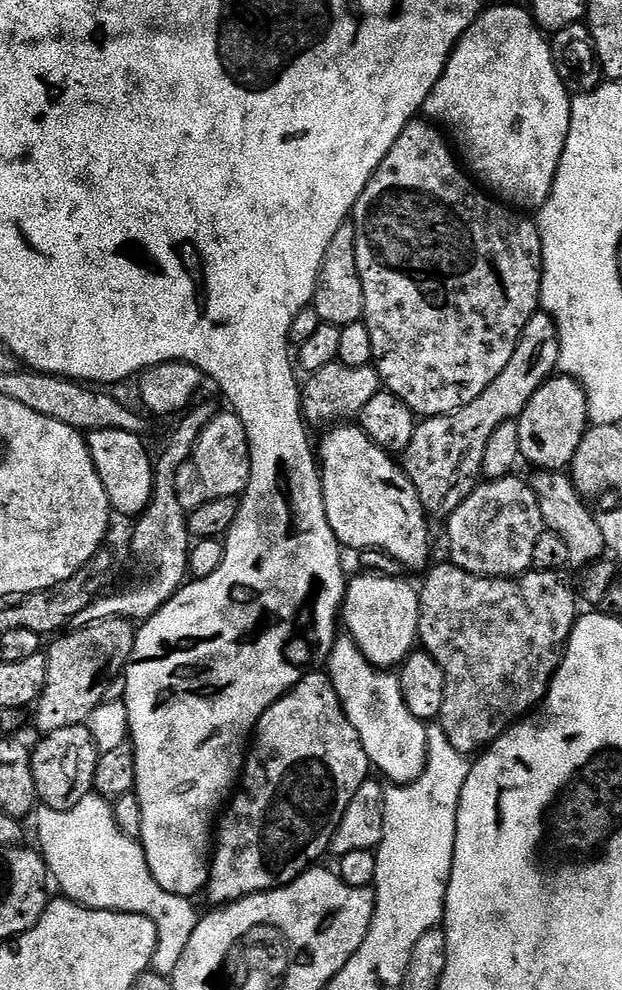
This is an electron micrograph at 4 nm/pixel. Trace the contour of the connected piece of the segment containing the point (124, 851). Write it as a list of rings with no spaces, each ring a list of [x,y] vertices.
[[[90,794],[78,802],[70,810],[54,810],[43,806],[34,812],[36,820],[36,836],[40,839],[38,851],[44,858],[48,875],[61,888],[67,899],[81,904],[83,908],[97,908],[103,912],[133,912],[150,918],[156,927],[156,949],[152,959],[151,971],[170,974],[182,962],[182,954],[186,954],[186,946],[190,946],[190,938],[199,926],[202,916],[196,913],[196,908],[187,896],[170,894],[154,882],[154,874],[146,862],[143,847],[137,841],[126,838],[122,830],[118,830],[118,822],[112,817],[112,805],[100,796]]]

